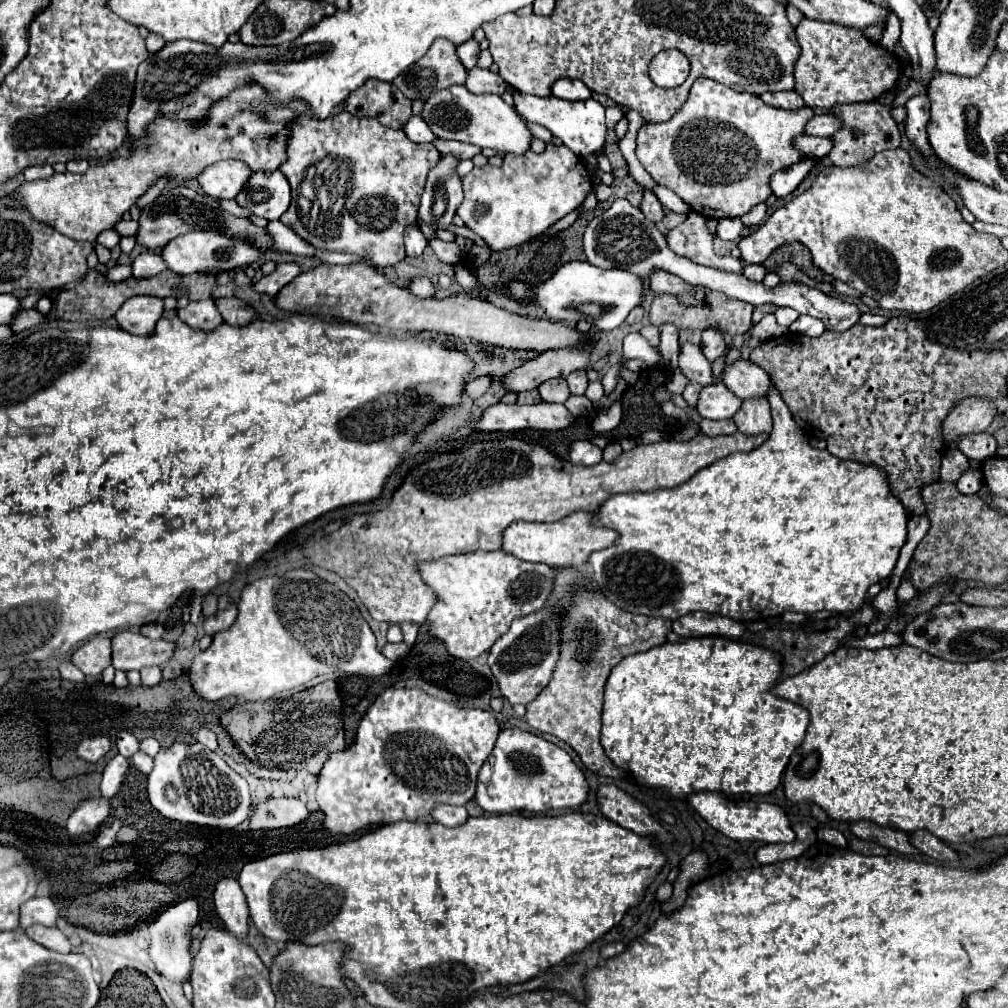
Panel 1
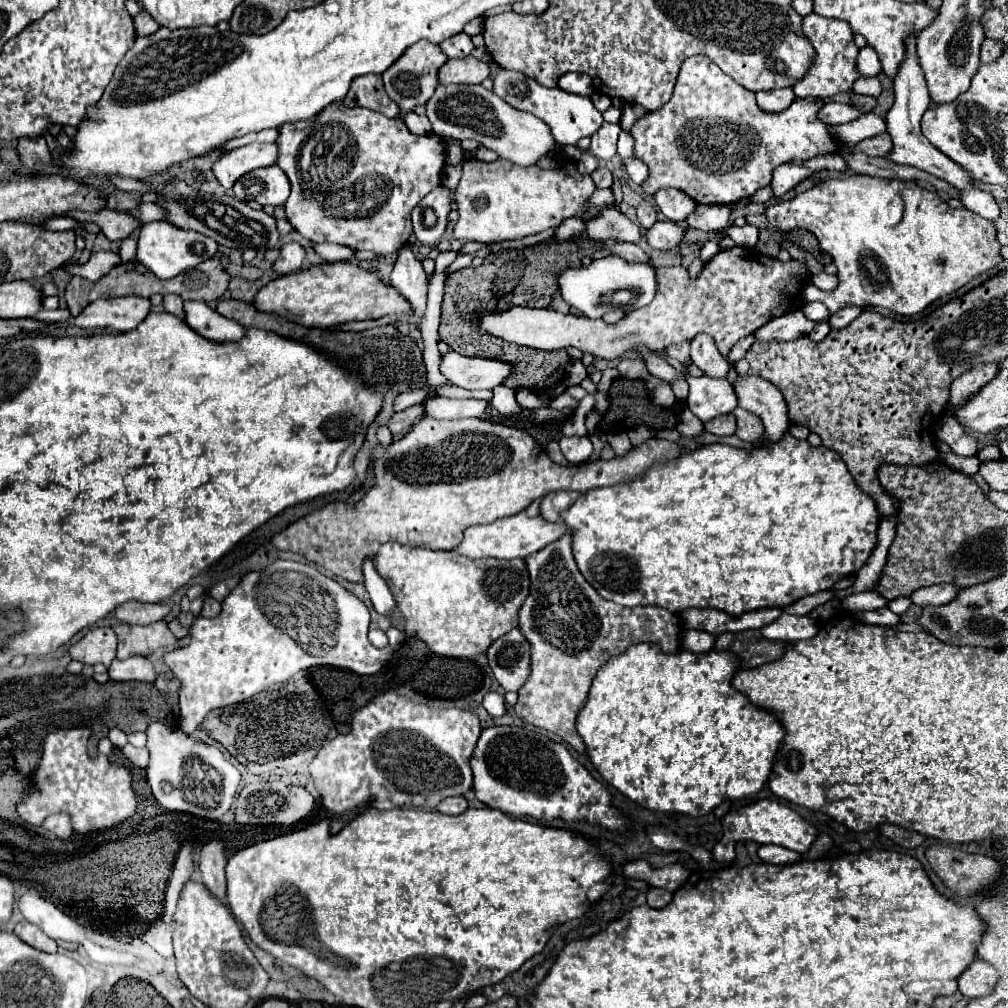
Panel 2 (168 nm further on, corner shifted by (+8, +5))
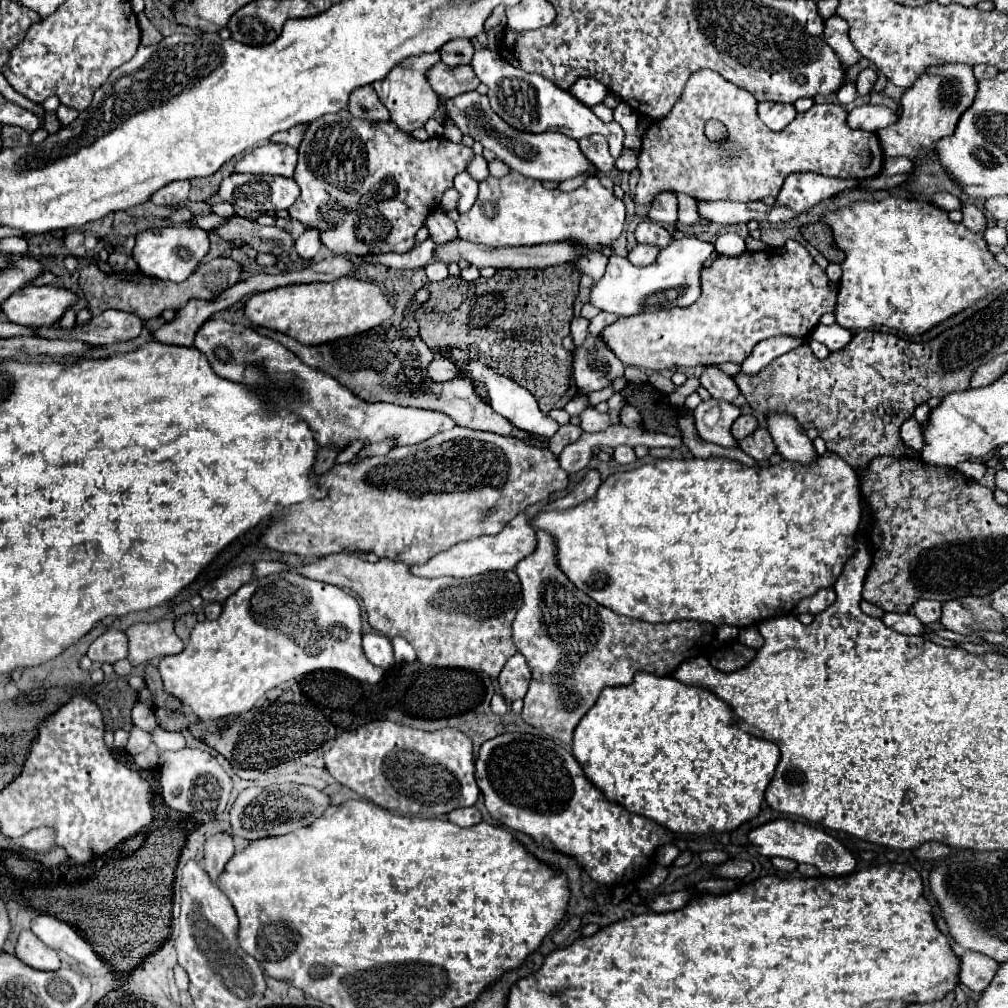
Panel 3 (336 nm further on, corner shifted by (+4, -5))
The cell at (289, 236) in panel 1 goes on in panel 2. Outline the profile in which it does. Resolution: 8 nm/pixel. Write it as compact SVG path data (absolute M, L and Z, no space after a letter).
M151 221L141 227L137 239L137 261L151 269L159 279L171 279L187 269L197 267L205 259L211 259L217 251L217 243L197 231L187 231L171 225L169 221Z

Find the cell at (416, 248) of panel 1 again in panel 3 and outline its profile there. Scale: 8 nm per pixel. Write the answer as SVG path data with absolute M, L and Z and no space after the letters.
M469 359L465 363L465 377L469 377L471 381L479 381L485 389L487 389L487 395L489 395L489 405L493 407L495 413L499 413L501 417L505 417L509 423L513 423L515 427L519 427L521 431L525 433L531 433L531 435L539 435L539 437L545 437L545 439L551 439L557 431L559 431L559 423L553 421L551 417L543 415L541 409L537 407L537 401L535 397L521 385L517 385L515 381L495 373L493 369L485 367L483 363L479 363L477 359Z

